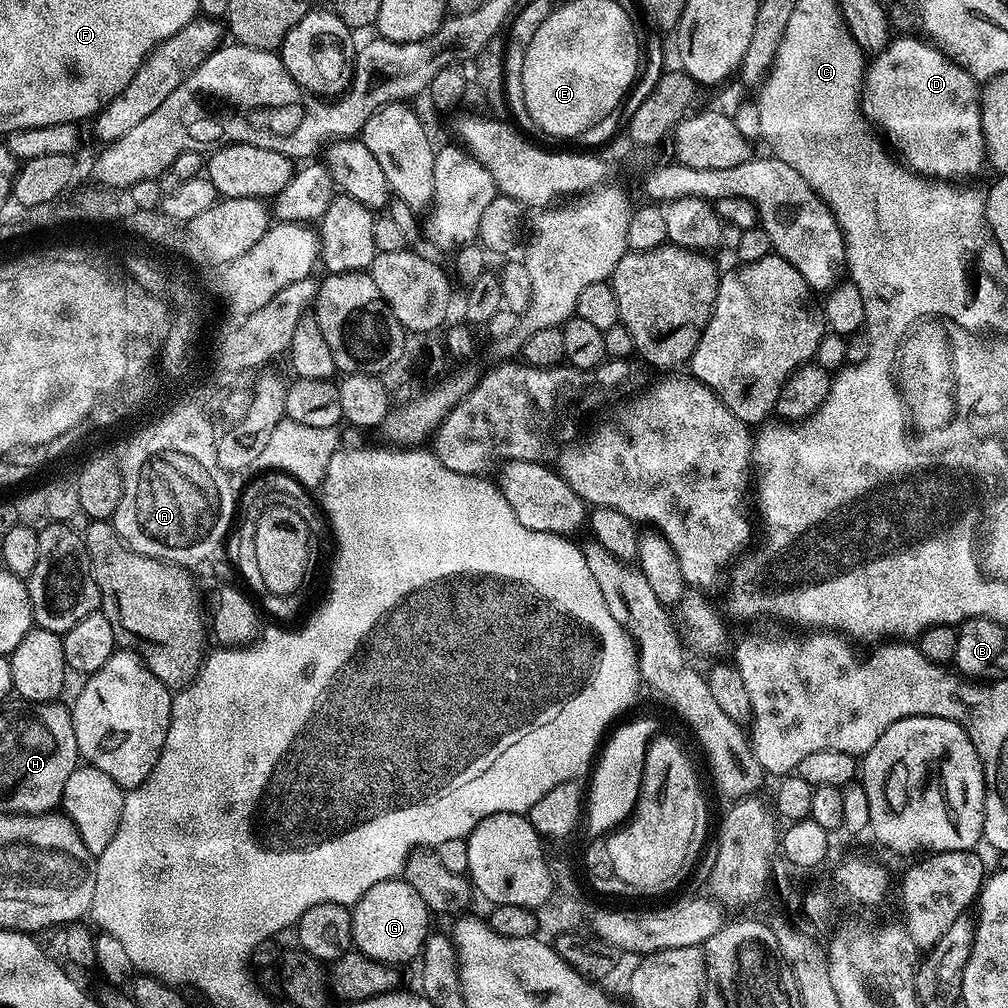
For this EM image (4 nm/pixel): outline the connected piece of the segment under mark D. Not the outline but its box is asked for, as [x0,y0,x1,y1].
[862,34,985,178]

